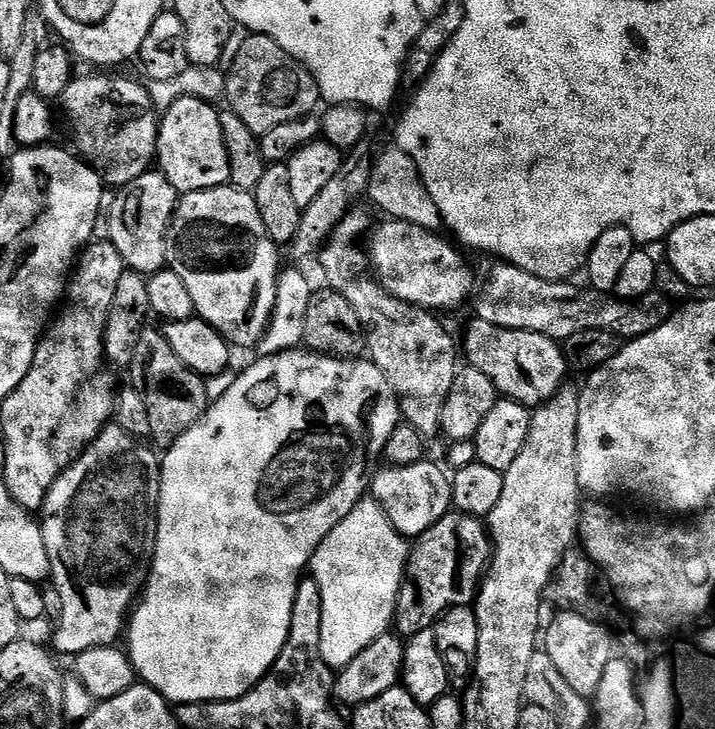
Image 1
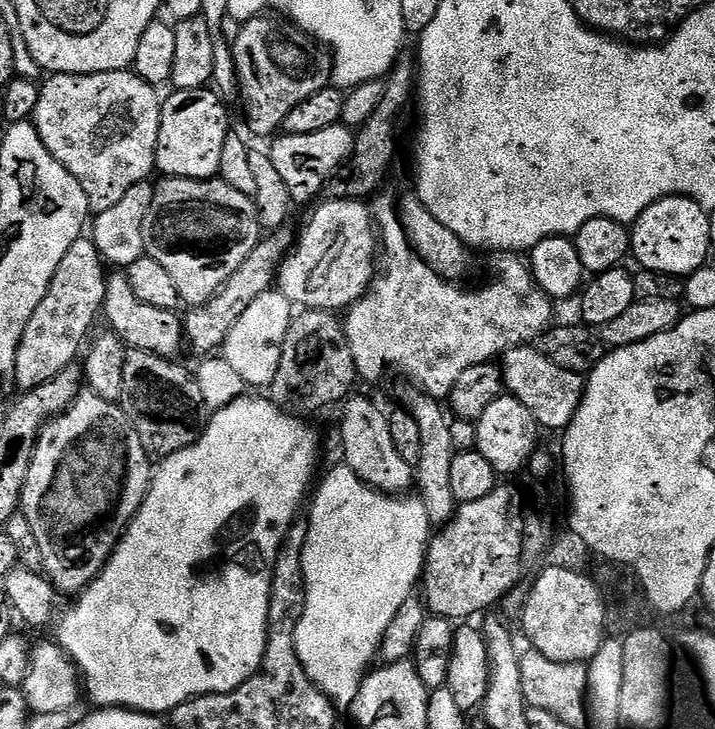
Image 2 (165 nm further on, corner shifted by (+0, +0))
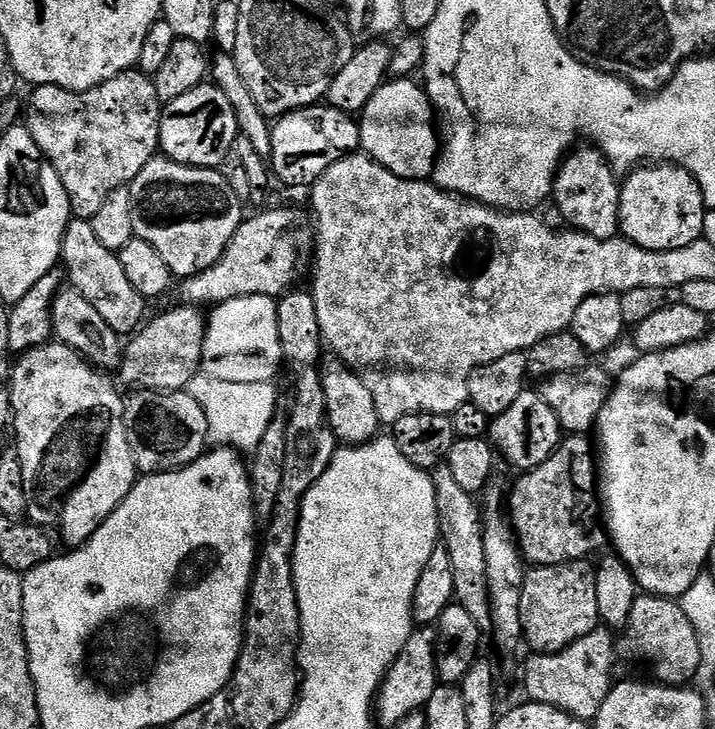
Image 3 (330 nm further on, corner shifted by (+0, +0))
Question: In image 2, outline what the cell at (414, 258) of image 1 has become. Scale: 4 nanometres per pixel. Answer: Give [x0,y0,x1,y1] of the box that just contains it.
[278,200,378,310]

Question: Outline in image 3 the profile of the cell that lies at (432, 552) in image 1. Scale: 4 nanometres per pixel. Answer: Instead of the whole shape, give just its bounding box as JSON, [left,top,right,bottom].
[506,434,606,568]

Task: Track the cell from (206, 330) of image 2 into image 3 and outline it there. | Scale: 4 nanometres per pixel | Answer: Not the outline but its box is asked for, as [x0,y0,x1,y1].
[118,306,208,392]

